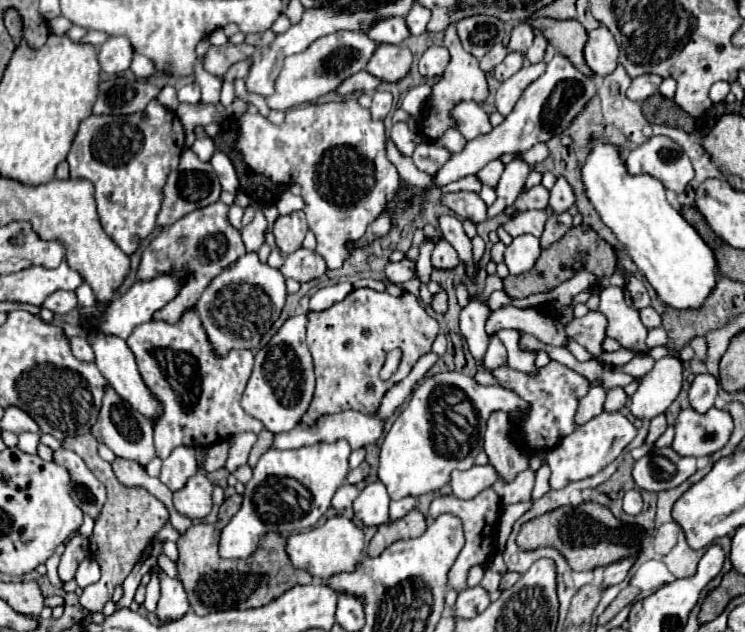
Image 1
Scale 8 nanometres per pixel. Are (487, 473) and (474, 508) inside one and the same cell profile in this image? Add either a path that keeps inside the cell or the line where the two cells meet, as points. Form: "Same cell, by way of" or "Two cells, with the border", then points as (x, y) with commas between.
Two cells, with the border (450, 492), (457, 499), (469, 500), (477, 497), (477, 495), (479, 495), (481, 491), (484, 491), (485, 489), (492, 487)

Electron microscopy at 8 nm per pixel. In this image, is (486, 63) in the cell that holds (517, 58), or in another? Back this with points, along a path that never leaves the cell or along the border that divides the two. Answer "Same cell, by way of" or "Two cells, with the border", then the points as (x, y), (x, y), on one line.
Two cells, with the border (493, 71), (494, 68), (497, 65), (499, 65), (499, 63), (501, 63), (503, 59), (505, 59), (507, 53), (510, 52)

